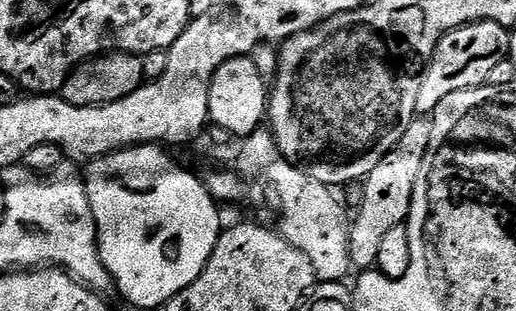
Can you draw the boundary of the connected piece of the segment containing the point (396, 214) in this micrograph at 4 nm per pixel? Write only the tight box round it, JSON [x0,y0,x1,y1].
[349,118,431,270]

